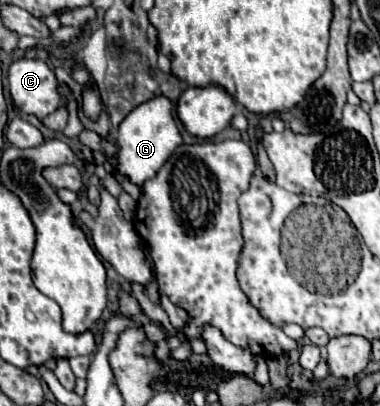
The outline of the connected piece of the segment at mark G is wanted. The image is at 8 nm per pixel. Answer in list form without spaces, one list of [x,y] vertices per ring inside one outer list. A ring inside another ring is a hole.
[[[156,96],[132,110],[128,118],[118,126],[118,154],[116,154],[116,170],[126,176],[132,184],[142,186],[148,178],[154,178],[162,164],[170,158],[176,146],[182,144],[180,132],[170,112],[170,102],[164,96]]]

